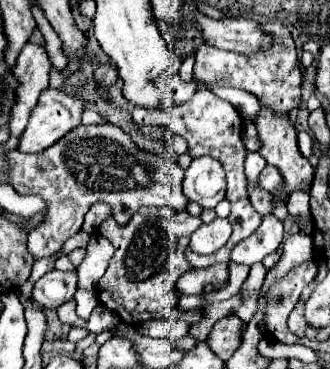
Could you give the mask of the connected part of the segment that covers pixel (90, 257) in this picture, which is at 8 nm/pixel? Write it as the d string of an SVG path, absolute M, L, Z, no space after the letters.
M92 235L90 243L88 243L88 253L82 261L82 265L78 267L78 287L80 289L94 289L98 279L104 275L108 261L114 255L114 247L110 245L110 241L102 235Z

